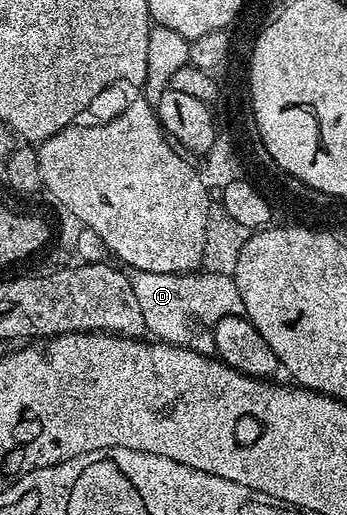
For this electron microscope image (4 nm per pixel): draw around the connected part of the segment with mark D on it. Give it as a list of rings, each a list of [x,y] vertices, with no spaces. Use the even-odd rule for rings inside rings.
[[[128,268],[126,274],[142,313],[145,331],[161,343],[189,347],[195,352],[211,355],[215,351],[212,335],[204,332],[200,336],[196,321],[210,328],[224,317],[244,315],[245,303],[233,275],[205,270],[159,274],[137,268]]]

